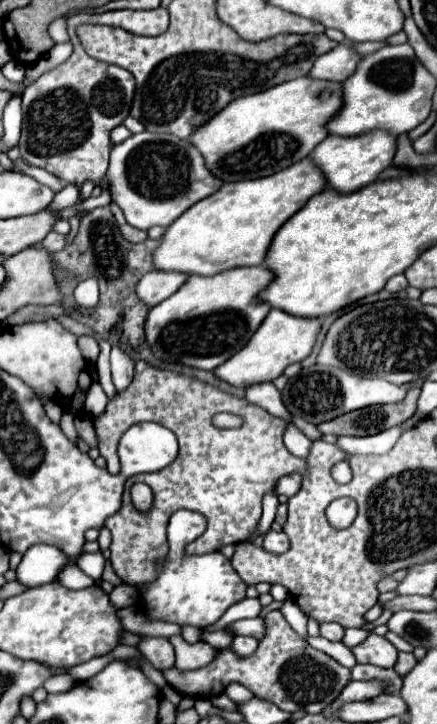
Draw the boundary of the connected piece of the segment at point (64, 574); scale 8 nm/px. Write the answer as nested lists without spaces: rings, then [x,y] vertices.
[[[67,566],[67,568],[59,574],[58,581],[66,588],[73,590],[83,589],[95,584],[95,580],[89,578],[87,574],[83,574],[77,566]]]

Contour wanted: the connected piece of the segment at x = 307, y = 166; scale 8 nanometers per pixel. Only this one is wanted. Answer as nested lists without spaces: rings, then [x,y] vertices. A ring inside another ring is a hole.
[[[311,158],[299,160],[297,164],[291,164],[289,168],[261,178],[261,180],[245,180],[245,182],[229,182],[223,184],[215,194],[207,196],[205,200],[197,202],[193,208],[183,212],[177,222],[173,222],[165,236],[161,238],[161,246],[155,254],[155,268],[157,270],[177,270],[185,274],[201,274],[201,276],[213,276],[215,272],[223,272],[237,266],[259,266],[265,262],[267,250],[271,246],[273,236],[277,230],[299,210],[305,206],[305,202],[321,192],[327,186],[325,174]]]

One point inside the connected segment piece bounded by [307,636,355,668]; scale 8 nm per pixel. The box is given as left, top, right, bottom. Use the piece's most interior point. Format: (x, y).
(338, 651)

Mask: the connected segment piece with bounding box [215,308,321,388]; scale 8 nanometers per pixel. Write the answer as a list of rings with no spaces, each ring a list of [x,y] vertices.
[[[273,308],[263,320],[261,328],[255,332],[253,340],[249,340],[249,344],[241,352],[237,352],[233,358],[221,364],[221,368],[217,368],[215,374],[223,378],[225,382],[233,386],[241,386],[241,388],[247,388],[259,382],[273,382],[277,376],[283,374],[283,370],[289,364],[301,362],[303,358],[311,354],[319,328],[321,328],[321,318],[299,318],[299,316],[291,316],[283,310]]]

